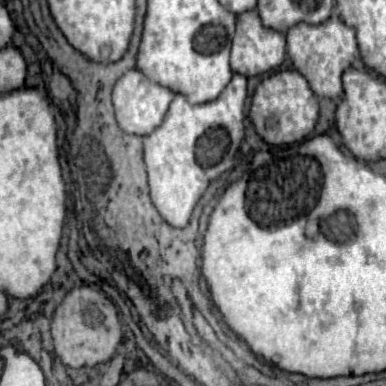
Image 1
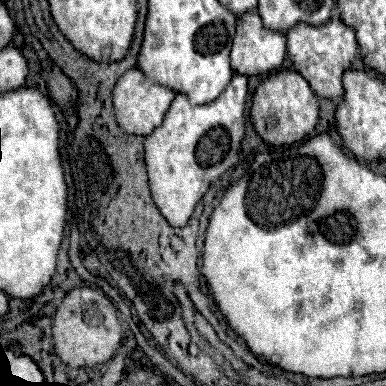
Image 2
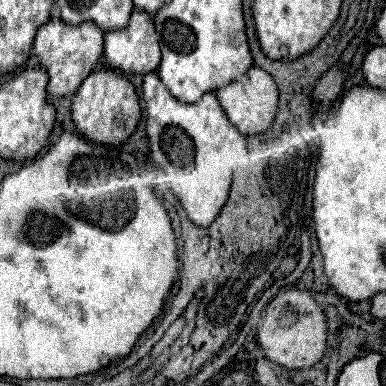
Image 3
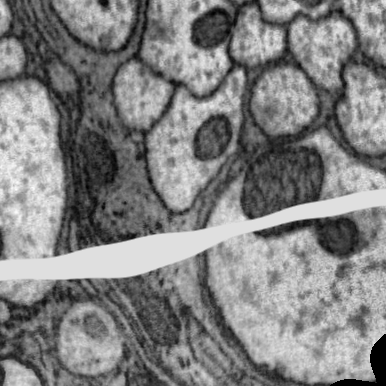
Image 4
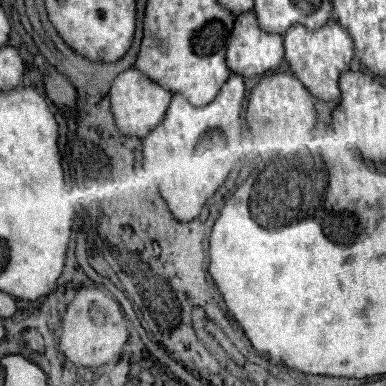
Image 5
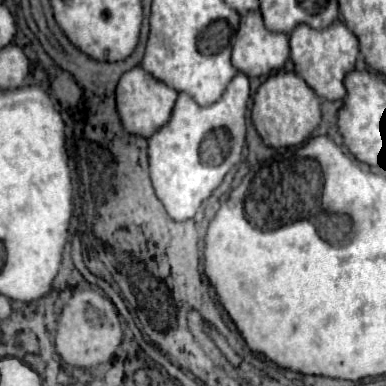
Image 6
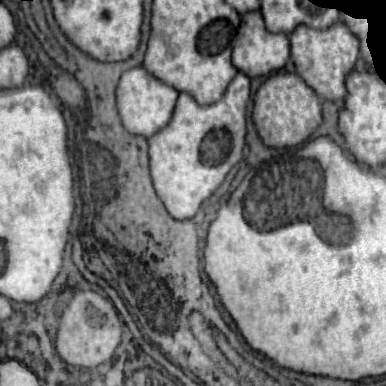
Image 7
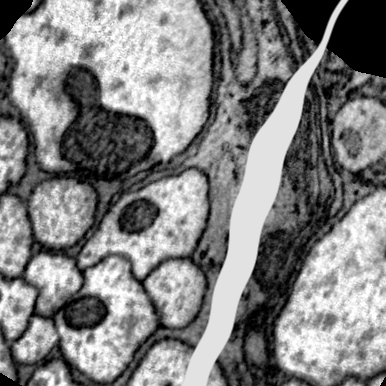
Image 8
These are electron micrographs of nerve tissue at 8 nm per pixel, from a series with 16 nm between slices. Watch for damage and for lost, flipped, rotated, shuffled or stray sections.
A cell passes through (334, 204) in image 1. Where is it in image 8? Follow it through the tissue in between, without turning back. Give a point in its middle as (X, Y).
(109, 7)

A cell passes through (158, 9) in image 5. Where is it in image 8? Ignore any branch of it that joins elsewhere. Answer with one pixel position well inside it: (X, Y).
(100, 329)

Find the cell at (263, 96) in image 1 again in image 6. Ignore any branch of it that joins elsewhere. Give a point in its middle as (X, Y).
(286, 110)

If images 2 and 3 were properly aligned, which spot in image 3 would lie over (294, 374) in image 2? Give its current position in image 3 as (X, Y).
(86, 375)

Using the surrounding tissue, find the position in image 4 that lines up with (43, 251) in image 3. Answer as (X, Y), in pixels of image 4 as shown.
(338, 258)

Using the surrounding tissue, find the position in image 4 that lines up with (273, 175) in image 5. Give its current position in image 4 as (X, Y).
(267, 168)

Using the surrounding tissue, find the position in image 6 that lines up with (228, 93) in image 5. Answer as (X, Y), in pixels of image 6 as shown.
(233, 92)

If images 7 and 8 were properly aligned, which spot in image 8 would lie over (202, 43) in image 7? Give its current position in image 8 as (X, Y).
(99, 313)

